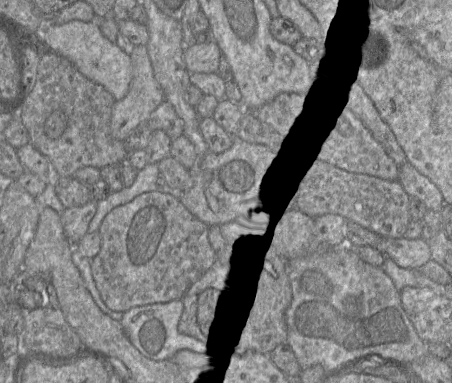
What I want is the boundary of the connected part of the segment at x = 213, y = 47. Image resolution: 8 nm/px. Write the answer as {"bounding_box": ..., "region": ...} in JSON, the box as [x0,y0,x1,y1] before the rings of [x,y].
{"bounding_box":[184,42,221,73],"region":[[[216,42],[194,43],[184,50],[184,62],[189,73],[218,73],[221,56]]]}

